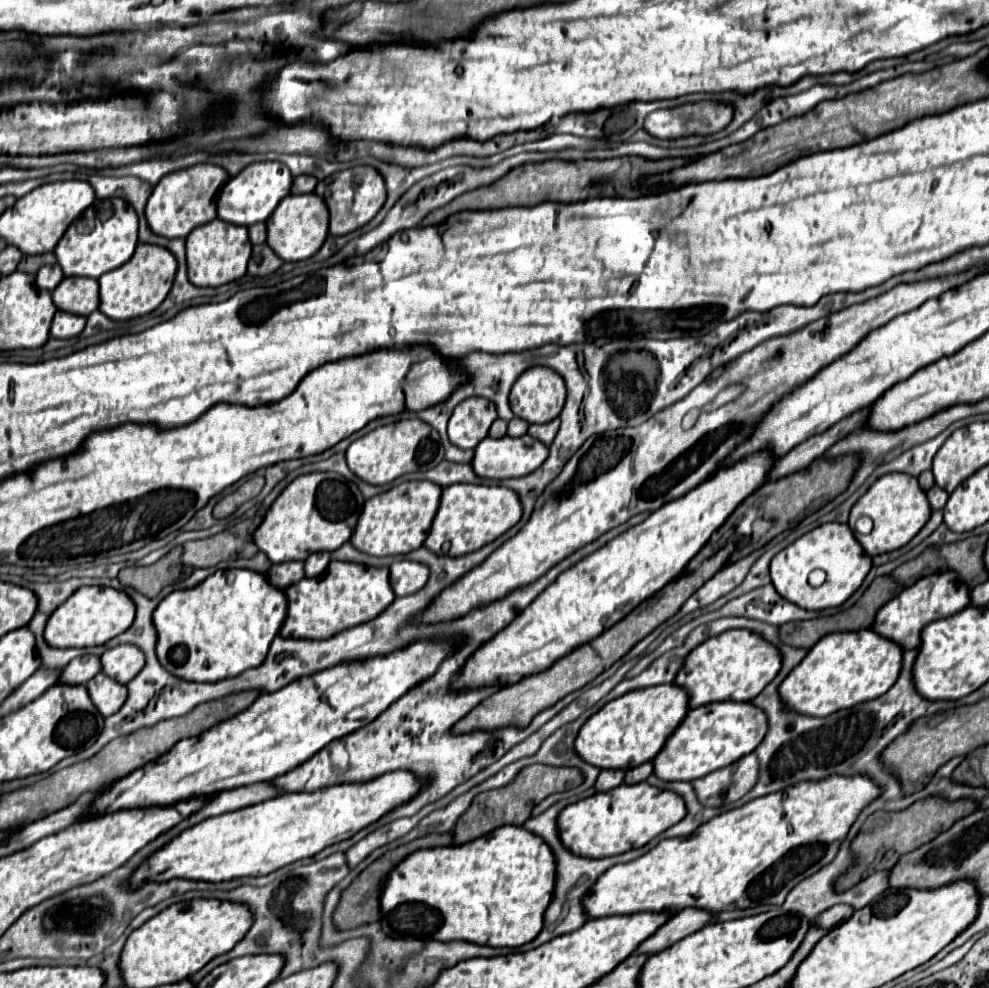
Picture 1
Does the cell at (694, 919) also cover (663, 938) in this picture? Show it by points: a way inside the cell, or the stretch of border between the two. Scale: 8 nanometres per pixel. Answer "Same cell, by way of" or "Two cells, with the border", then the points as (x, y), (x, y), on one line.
Same cell, by way of (663, 937)

